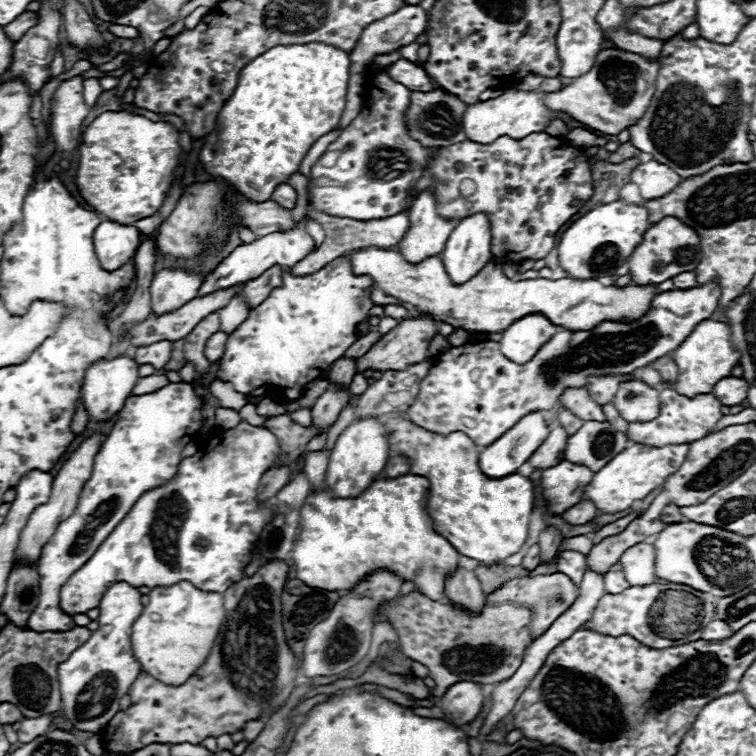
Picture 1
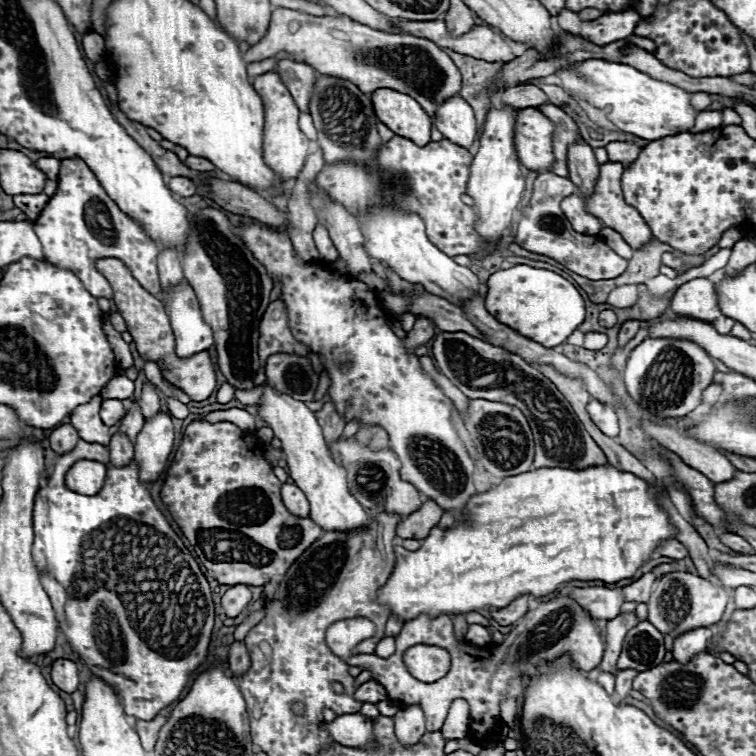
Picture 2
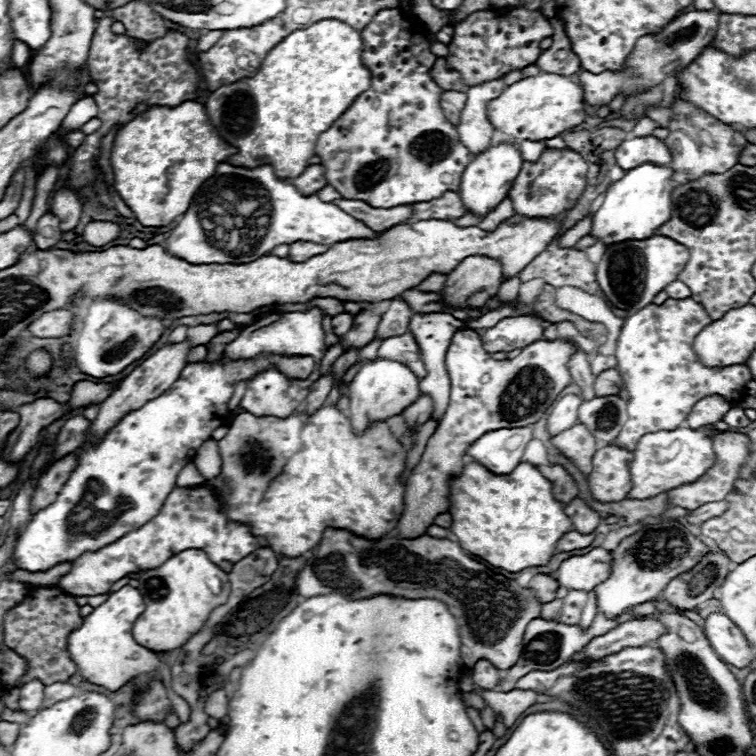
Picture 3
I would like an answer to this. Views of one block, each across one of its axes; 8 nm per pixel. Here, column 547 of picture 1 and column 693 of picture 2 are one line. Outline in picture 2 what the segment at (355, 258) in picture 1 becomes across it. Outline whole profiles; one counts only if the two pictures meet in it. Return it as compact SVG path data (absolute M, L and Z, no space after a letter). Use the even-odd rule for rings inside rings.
M694 278L682 284L674 292L670 308L678 316L690 316L714 324L720 334L730 334L732 326L736 324L732 318L720 312L716 284L710 282L708 278Z

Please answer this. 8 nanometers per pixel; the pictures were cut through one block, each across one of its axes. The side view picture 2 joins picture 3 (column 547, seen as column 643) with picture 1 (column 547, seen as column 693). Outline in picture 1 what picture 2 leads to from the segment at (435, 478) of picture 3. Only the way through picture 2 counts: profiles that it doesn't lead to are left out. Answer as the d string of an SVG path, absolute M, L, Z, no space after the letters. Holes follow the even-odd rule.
M716 284L656 294L650 310L632 322L600 322L592 330L556 332L526 364L510 362L500 354L500 344L486 340L462 344L442 352L430 372L420 380L420 392L406 410L410 420L434 434L464 432L478 446L496 442L522 416L550 410L566 388L582 388L590 376L624 376L652 364L656 358L678 348L700 320L712 318L720 298Z

